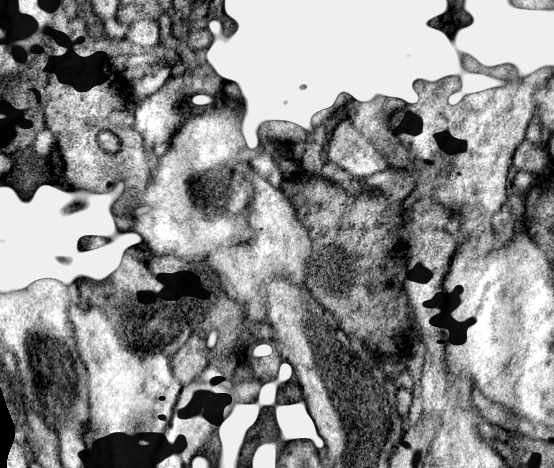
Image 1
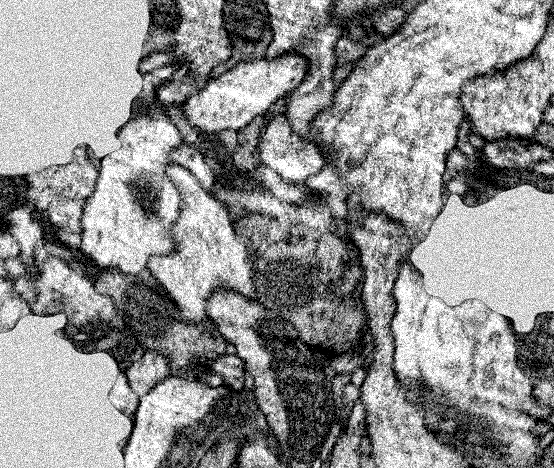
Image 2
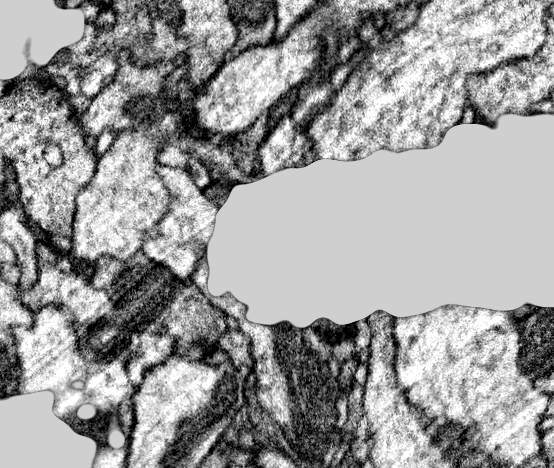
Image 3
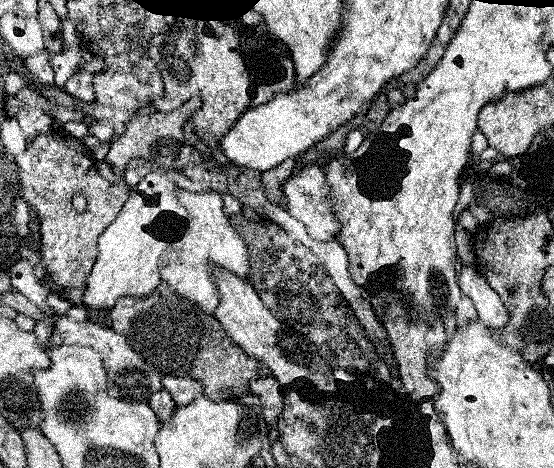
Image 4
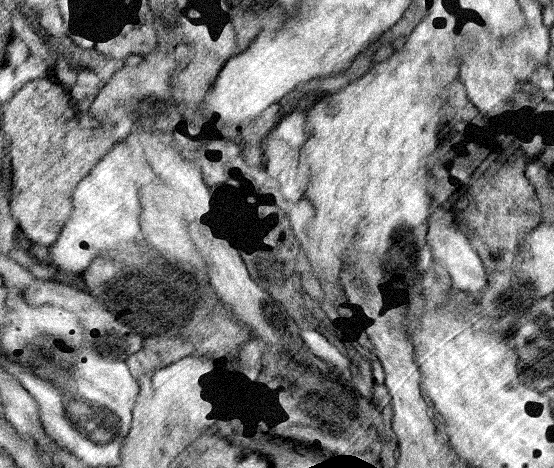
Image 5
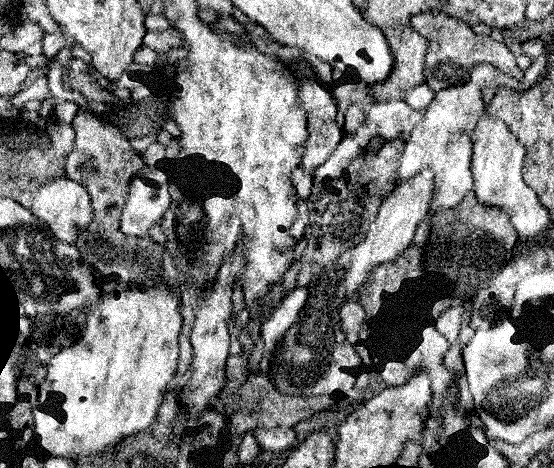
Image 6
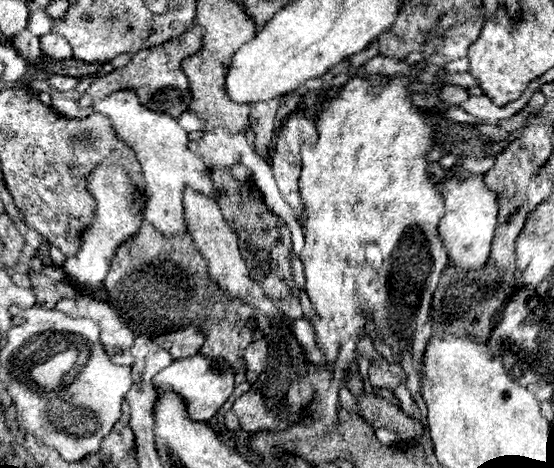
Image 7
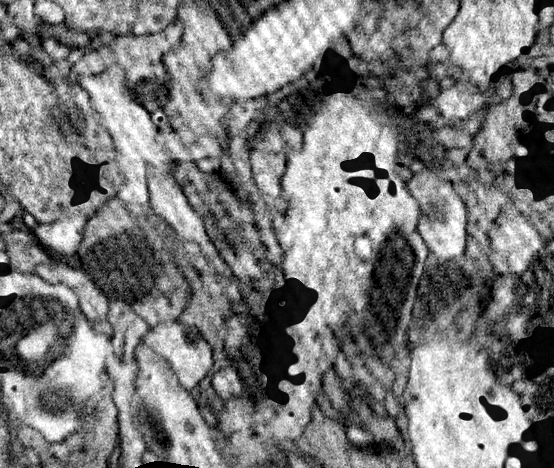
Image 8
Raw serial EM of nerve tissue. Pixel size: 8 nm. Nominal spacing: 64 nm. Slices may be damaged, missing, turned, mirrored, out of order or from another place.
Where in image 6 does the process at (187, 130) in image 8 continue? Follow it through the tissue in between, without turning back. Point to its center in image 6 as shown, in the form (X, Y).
(394, 0)

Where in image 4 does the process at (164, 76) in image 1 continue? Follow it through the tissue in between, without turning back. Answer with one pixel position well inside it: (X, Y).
(103, 132)

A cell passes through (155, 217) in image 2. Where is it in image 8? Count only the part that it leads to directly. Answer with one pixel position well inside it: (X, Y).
(64, 238)

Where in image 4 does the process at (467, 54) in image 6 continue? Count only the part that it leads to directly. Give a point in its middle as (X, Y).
(159, 138)

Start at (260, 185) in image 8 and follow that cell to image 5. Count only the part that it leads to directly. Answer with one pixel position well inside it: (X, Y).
(286, 140)

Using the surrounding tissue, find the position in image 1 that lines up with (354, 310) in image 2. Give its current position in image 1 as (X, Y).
(395, 301)

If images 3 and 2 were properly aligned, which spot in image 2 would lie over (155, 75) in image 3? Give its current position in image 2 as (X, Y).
(151, 77)

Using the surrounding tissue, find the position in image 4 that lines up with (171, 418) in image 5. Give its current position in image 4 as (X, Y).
(205, 456)

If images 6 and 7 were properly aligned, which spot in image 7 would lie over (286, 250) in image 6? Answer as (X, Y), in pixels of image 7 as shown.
(315, 289)

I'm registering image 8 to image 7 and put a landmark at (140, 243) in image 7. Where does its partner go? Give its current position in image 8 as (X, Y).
(109, 219)

